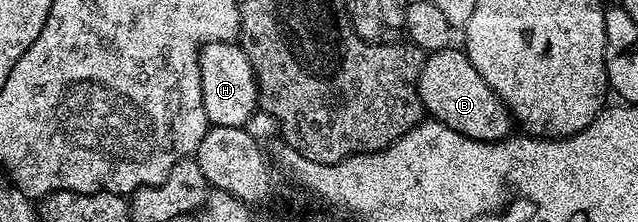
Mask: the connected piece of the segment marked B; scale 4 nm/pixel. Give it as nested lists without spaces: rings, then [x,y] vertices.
[[[450,46],[426,55],[417,83],[421,107],[432,119],[472,140],[504,140],[514,131],[515,121],[495,90],[471,66],[460,47]]]

